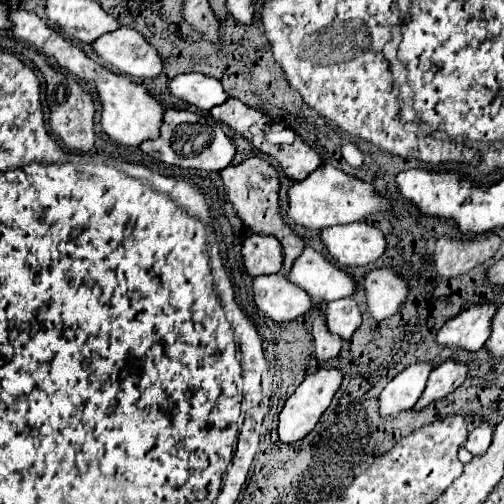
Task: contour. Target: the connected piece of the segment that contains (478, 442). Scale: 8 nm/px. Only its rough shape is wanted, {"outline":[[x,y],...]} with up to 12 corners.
{"outline":[[481,424],[469,434],[465,448],[481,456],[487,452],[493,428]]}

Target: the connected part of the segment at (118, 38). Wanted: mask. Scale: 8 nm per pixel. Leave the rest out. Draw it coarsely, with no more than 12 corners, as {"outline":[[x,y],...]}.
{"outline":[[133,28],[91,42],[109,66],[127,76],[163,72],[157,50]]}

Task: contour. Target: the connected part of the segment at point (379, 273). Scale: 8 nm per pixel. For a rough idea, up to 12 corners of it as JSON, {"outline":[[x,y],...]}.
{"outline":[[395,270],[363,276],[367,312],[379,322],[399,310],[407,282]]}

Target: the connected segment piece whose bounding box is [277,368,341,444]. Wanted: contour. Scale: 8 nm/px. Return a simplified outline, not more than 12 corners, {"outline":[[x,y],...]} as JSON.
{"outline":[[319,368],[279,414],[279,440],[295,444],[331,404],[341,372]]}

